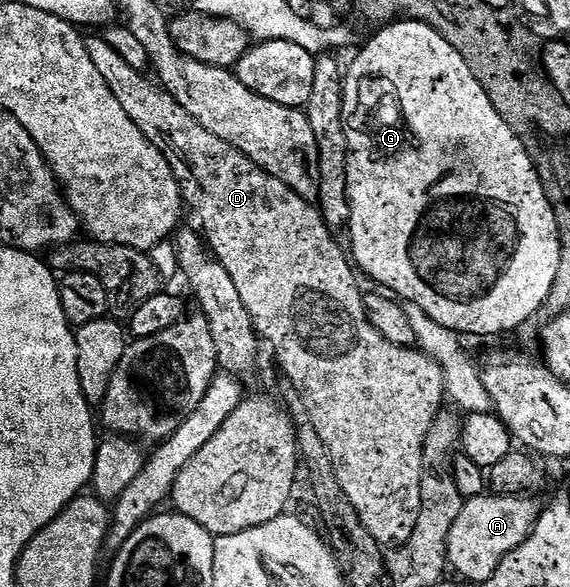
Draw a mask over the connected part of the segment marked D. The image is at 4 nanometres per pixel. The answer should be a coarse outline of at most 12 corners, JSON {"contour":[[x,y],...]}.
{"contour":[[99,34],[370,537],[418,525],[444,370],[316,203]]}

